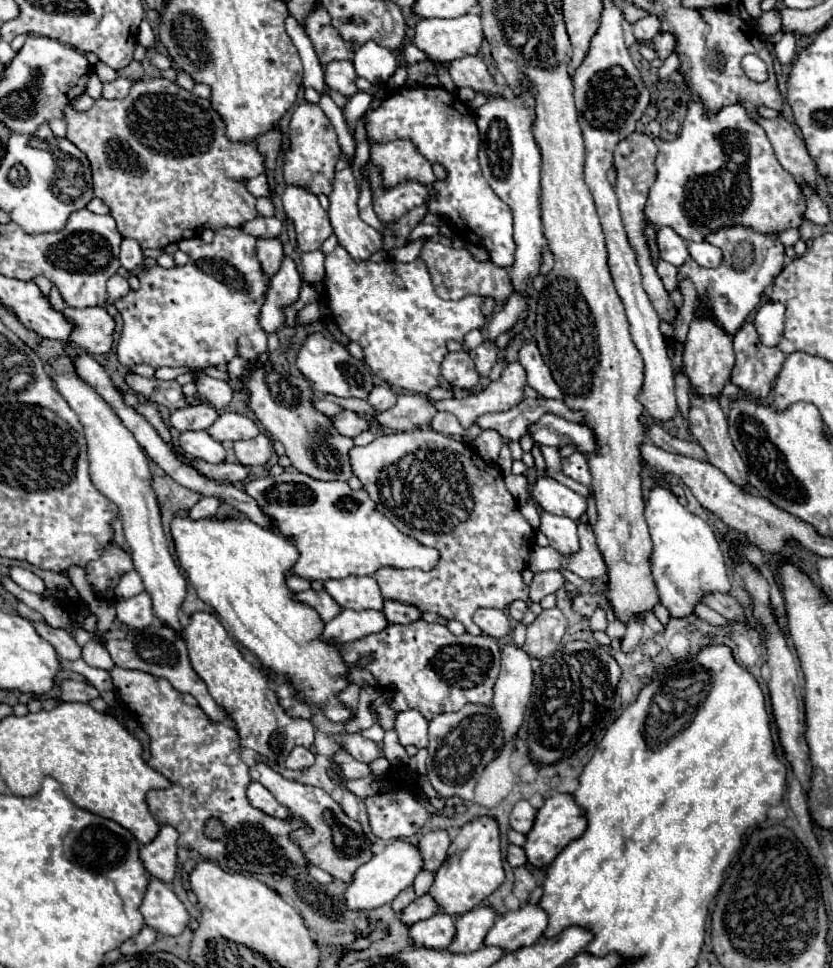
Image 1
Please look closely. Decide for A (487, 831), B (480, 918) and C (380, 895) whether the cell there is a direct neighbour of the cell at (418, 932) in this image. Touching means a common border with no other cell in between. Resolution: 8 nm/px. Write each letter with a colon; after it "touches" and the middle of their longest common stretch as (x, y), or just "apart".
A: touches (448, 914)
B: touches (455, 933)
C: apart

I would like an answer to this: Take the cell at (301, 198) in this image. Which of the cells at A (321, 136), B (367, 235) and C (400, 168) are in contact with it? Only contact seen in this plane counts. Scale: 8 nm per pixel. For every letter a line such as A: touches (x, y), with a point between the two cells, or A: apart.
A: touches (303, 187)
B: touches (330, 222)
C: apart

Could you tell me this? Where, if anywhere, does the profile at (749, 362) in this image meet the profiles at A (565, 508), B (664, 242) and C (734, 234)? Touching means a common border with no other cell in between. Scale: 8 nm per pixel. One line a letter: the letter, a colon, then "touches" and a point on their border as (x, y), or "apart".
A: apart
B: apart
C: touches (740, 327)

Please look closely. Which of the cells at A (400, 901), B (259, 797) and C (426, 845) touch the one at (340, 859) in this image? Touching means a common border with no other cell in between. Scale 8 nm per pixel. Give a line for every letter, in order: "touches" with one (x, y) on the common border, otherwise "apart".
A: apart
B: touches (272, 795)
C: apart

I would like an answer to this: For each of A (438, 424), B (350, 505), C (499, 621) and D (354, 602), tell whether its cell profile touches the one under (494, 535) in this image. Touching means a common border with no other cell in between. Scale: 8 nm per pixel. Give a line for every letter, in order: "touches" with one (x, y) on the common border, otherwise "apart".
A: touches (444, 433)
B: touches (406, 534)
C: touches (481, 608)
D: touches (379, 587)

